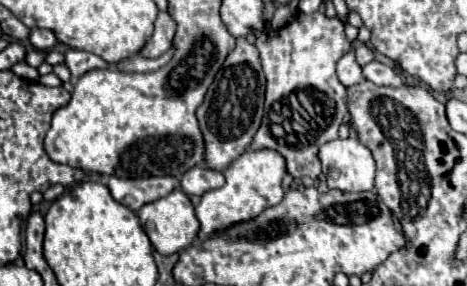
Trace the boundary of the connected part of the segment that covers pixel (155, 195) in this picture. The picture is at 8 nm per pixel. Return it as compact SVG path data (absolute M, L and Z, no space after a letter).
M164 175L164 177L144 177L144 179L118 179L110 177L108 189L112 197L124 207L138 211L142 205L166 197L180 185L180 179Z

